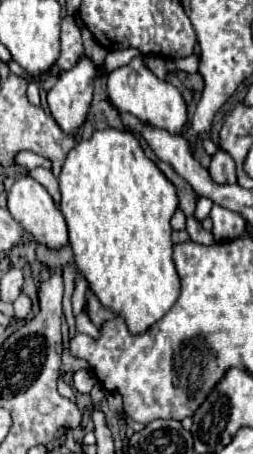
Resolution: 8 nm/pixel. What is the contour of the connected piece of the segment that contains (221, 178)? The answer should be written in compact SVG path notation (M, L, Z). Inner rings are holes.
M216 151L216 155L212 157L210 163L210 175L216 183L222 185L232 185L236 183L236 167L234 167L234 159L226 153L226 151Z

